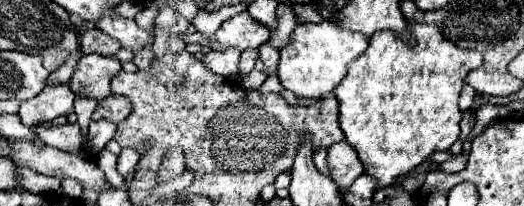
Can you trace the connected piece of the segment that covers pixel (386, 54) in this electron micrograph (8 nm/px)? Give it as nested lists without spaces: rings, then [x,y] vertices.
[[[413,22],[413,36],[415,36],[415,46],[409,46],[407,42],[399,40],[397,34],[393,32],[387,32],[387,30],[381,30],[377,32],[373,38],[369,38],[369,48],[355,60],[349,64],[347,68],[347,74],[345,78],[341,80],[341,84],[337,86],[335,90],[335,96],[339,100],[339,122],[341,122],[341,130],[347,134],[347,142],[357,150],[359,154],[359,160],[363,162],[365,166],[365,174],[373,176],[379,184],[377,188],[383,188],[383,186],[393,186],[397,184],[397,178],[401,176],[407,176],[411,174],[421,162],[425,162],[433,152],[439,152],[439,150],[447,150],[453,146],[453,142],[459,138],[459,120],[461,120],[461,110],[459,110],[459,94],[461,94],[461,88],[463,88],[463,80],[467,77],[467,74],[476,68],[479,68],[483,64],[483,54],[481,52],[475,52],[475,50],[461,50],[457,46],[453,46],[449,40],[443,38],[443,34],[437,30],[437,26],[433,24],[419,24],[419,22]]]

